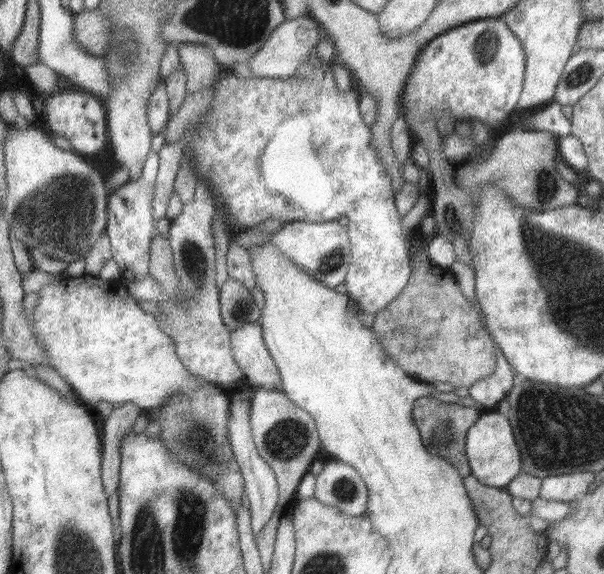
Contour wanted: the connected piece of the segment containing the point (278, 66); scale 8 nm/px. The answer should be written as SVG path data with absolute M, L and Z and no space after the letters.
M310 16L298 17L292 20L286 19L276 28L271 38L268 38L267 42L264 43L264 46L260 47L260 51L250 57L248 65L251 74L254 76L254 81L266 78L285 80L293 76L298 69L298 65L304 59L315 55L314 50L324 34L321 25Z

